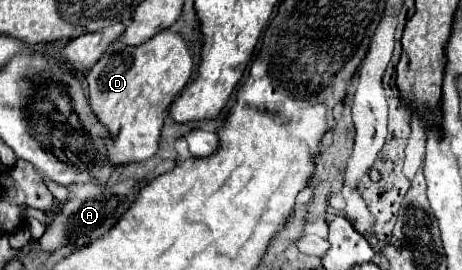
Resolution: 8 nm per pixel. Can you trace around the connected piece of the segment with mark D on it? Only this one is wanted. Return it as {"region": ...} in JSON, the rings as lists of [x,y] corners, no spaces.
{"region":[[[162,30],[150,40],[146,40],[140,46],[126,46],[122,52],[108,50],[88,72],[88,98],[90,98],[90,108],[92,112],[102,120],[102,124],[108,128],[112,136],[112,164],[130,164],[130,162],[140,162],[150,158],[158,150],[158,138],[160,130],[168,112],[168,104],[184,90],[192,76],[194,60],[190,54],[190,44],[186,38],[182,38],[174,30]]]}

